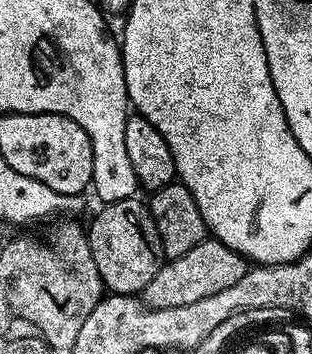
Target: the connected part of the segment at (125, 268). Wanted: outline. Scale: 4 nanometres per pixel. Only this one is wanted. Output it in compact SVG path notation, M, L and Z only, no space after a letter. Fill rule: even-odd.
M133 196L118 202L109 202L101 205L100 211L92 218L92 223L87 223L86 233L88 236L88 247L94 256L94 264L98 268L98 276L102 276L105 291L114 294L127 294L129 296L139 295L158 276L160 267L164 265L164 249L162 240L158 240L158 228L154 228L152 214L148 211L143 201Z

